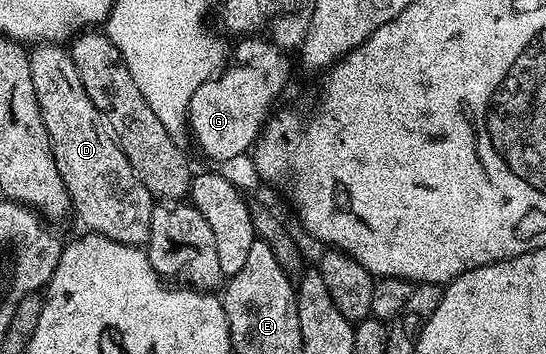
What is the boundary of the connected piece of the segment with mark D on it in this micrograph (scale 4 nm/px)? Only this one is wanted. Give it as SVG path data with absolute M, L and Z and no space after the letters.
M58 43L35 44L29 55L36 103L40 103L40 115L56 159L56 171L60 171L60 179L64 179L73 212L78 212L79 219L91 233L99 233L116 243L145 246L150 238L155 198L134 174L134 168L96 103L88 99L76 63Z

